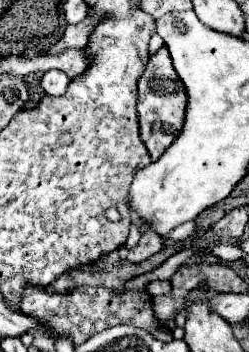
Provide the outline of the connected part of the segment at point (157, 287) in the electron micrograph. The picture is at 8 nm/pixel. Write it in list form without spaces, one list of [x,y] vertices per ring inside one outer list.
[[[151,281],[147,283],[147,293],[149,295],[167,295],[171,289],[171,283],[169,281]]]

